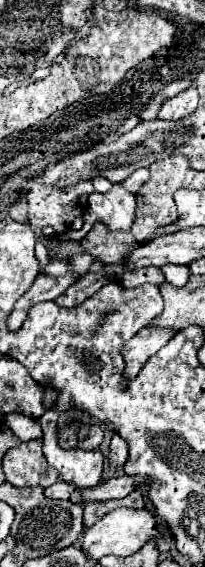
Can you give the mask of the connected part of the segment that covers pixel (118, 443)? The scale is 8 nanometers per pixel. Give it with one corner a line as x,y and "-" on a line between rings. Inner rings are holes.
113,435
111,439
111,453
109,453
109,459
111,459
111,465
117,467
117,465
123,465
127,461
127,455
129,455
129,445
127,441
123,441
121,435

